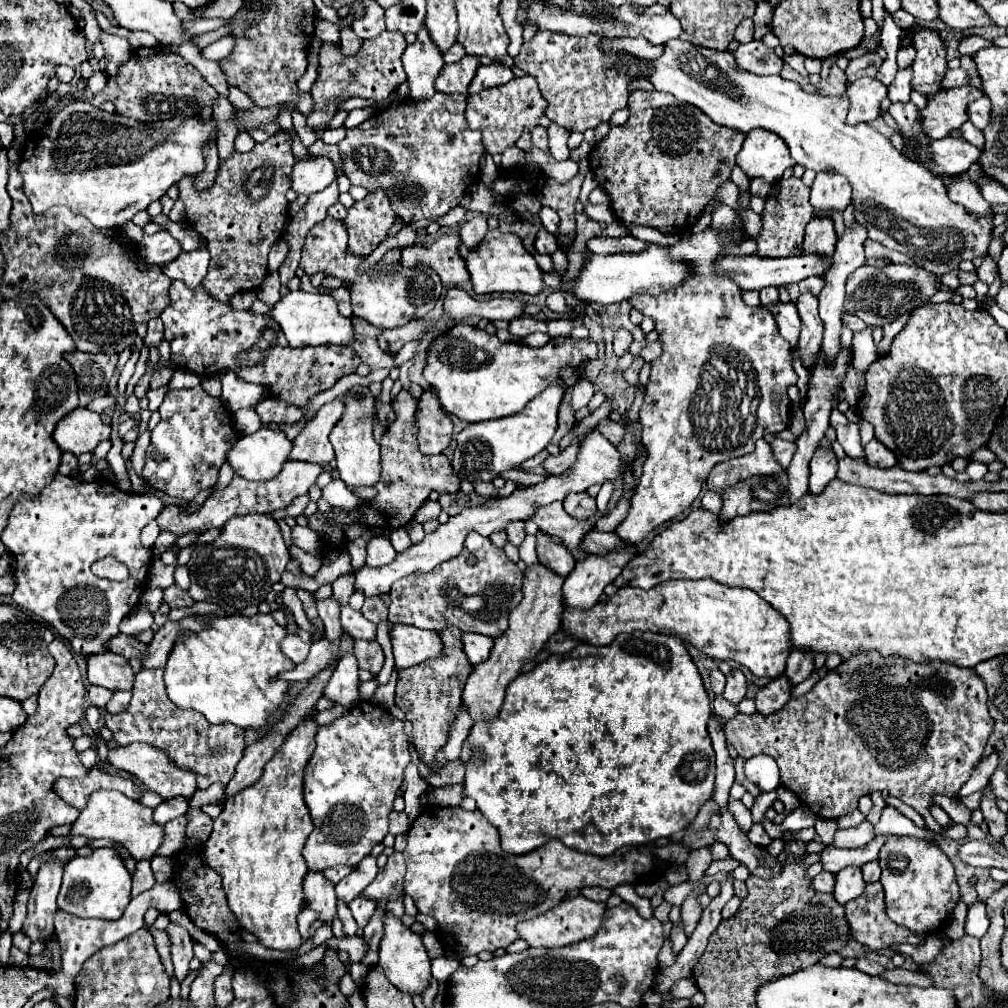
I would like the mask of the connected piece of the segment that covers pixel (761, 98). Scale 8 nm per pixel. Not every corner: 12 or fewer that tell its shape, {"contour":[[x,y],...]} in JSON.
{"contour":[[666,43],[658,91],[852,185],[868,239],[934,275],[988,253],[982,221],[846,95]]}

